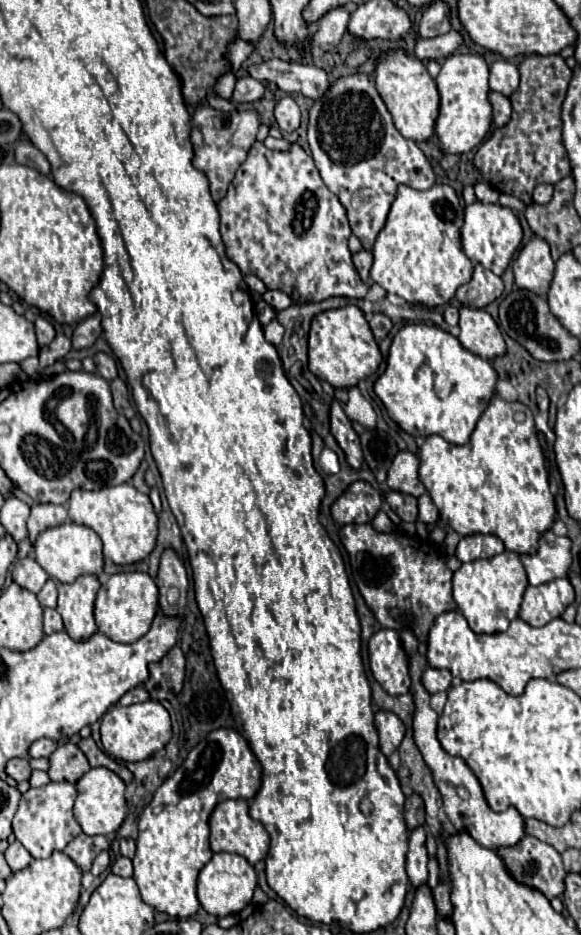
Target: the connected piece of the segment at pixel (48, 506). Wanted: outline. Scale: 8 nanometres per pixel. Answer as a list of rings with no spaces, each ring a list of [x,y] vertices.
[[[35,503],[31,507],[31,515],[27,519],[27,529],[29,529],[29,539],[35,541],[35,537],[47,529],[55,527],[59,523],[67,521],[67,509],[63,505],[53,505],[53,503]]]

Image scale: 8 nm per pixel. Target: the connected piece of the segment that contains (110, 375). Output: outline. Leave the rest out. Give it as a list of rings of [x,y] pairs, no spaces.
[[[97,353],[93,359],[95,359],[95,365],[97,365],[97,373],[101,377],[105,377],[107,381],[113,381],[117,377],[117,365],[107,353]]]

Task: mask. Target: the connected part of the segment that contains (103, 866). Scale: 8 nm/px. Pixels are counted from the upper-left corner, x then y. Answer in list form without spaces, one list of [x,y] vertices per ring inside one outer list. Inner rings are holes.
[[[107,850],[102,851],[93,861],[91,867],[91,873],[94,876],[99,876],[102,872],[104,872],[110,864],[110,857]]]

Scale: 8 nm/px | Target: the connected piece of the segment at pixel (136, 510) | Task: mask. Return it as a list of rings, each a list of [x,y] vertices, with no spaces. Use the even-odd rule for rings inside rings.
[[[131,483],[103,487],[97,491],[75,489],[69,499],[69,517],[79,525],[91,527],[103,541],[103,555],[115,565],[131,565],[145,559],[157,541],[157,515],[147,495]]]

